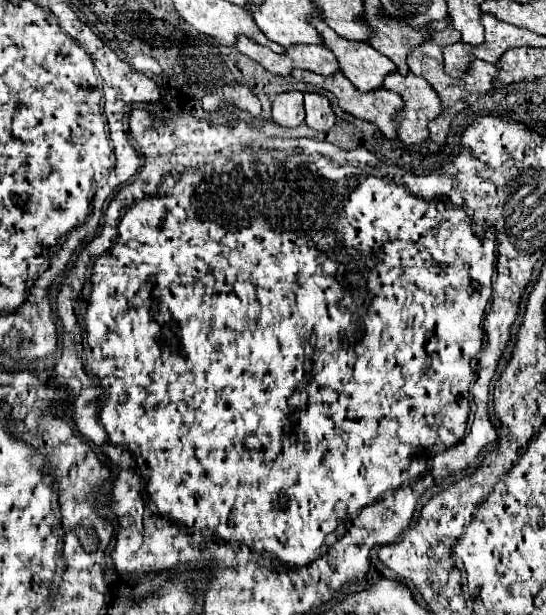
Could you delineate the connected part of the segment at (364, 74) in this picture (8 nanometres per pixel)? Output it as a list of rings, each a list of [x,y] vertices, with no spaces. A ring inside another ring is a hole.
[[[311,17],[311,25],[319,31],[325,47],[339,61],[343,75],[351,83],[355,83],[355,87],[359,91],[379,89],[383,85],[385,75],[393,73],[397,69],[395,63],[391,63],[391,59],[387,59],[385,55],[375,51],[369,43],[343,39],[327,23],[323,23],[323,19]]]

